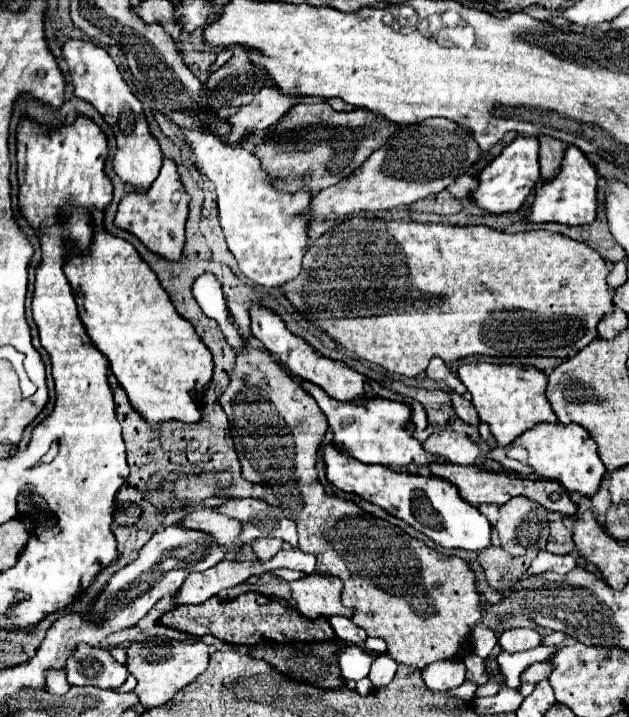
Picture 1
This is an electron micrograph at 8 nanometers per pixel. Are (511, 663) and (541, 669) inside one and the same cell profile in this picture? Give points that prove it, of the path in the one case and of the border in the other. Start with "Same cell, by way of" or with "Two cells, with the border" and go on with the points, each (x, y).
Two cells, with the border (521, 685), (521, 674), (529, 666), (531, 666), (531, 664), (542, 661), (550, 661)

